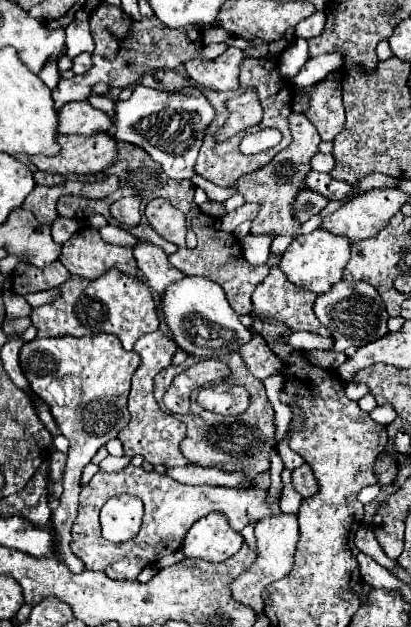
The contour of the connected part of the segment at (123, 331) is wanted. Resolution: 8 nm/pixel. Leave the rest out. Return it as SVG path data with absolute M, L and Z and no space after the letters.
M108 269L102 277L94 281L86 281L80 277L72 277L66 285L60 285L62 297L54 303L34 307L30 319L38 329L38 337L84 337L98 333L112 333L120 339L122 347L130 351L134 343L158 329L158 301L152 297L150 287L140 277L130 277L118 269Z

